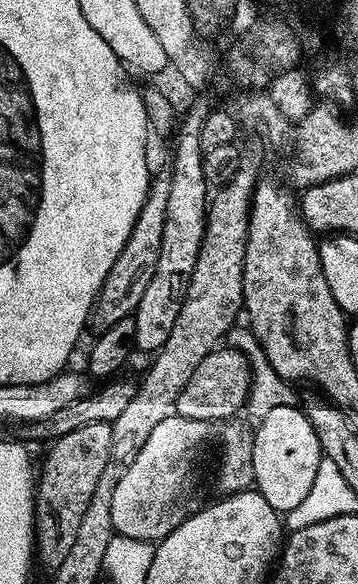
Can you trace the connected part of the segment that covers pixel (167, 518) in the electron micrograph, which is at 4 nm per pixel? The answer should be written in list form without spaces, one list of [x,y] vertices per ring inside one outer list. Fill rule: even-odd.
[[[164,417],[154,423],[147,442],[122,472],[115,494],[115,534],[138,536],[144,540],[160,542],[170,536],[188,517],[183,507],[183,493],[191,482],[188,467],[197,448],[205,445],[209,436],[208,423]]]

